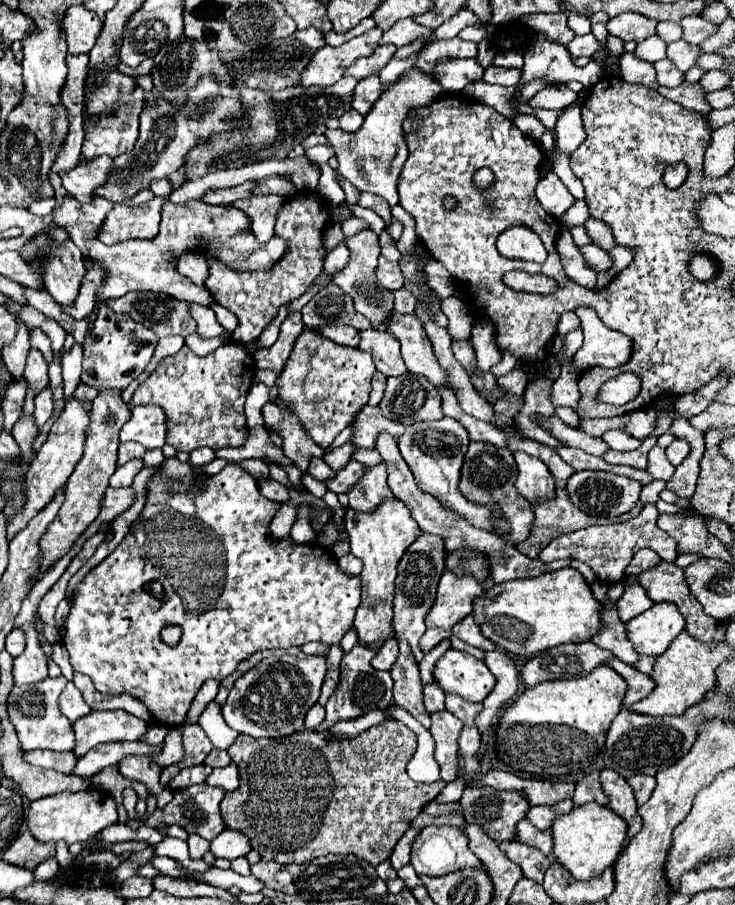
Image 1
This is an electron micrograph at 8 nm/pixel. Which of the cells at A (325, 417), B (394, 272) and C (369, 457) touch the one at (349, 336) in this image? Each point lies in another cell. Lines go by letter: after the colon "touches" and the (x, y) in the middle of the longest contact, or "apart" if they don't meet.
A: touches (334, 342)
B: apart
C: apart

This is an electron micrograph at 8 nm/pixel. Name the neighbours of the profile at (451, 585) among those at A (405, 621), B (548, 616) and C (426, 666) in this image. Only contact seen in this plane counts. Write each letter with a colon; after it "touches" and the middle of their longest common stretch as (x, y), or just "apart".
A: touches (427, 612)
B: touches (475, 598)
C: touches (436, 645)

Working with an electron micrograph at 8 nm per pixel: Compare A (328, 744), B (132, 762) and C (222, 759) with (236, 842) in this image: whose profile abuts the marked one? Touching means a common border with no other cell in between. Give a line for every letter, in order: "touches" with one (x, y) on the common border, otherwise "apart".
A: touches (242, 834)
B: apart
C: apart

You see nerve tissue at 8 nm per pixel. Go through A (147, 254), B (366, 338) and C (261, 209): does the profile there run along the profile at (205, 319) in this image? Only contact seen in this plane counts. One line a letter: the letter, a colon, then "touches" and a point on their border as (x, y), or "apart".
A: touches (200, 304)
B: apart
C: apart

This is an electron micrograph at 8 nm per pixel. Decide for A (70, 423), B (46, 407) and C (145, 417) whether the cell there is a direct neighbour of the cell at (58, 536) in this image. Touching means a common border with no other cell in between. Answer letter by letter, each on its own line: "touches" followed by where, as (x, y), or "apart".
A: touches (83, 448)
B: apart
C: touches (125, 422)

